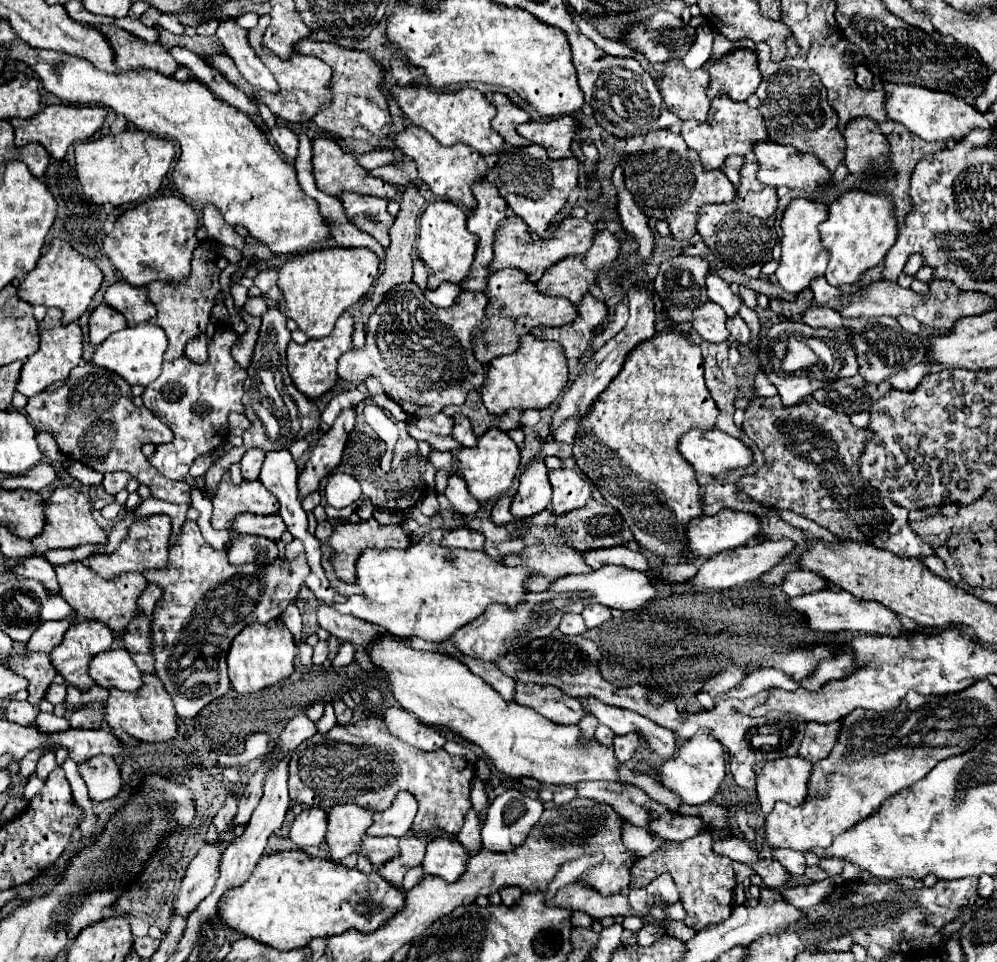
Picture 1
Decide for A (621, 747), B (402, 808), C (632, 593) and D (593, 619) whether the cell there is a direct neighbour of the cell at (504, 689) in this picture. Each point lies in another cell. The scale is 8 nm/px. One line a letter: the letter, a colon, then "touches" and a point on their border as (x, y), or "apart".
A: apart
B: apart
C: touches (475, 657)
D: apart

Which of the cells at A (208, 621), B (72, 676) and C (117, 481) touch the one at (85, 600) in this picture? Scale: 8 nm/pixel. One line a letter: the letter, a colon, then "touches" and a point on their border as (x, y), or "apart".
A: touches (146, 578)
B: touches (99, 622)
C: apart

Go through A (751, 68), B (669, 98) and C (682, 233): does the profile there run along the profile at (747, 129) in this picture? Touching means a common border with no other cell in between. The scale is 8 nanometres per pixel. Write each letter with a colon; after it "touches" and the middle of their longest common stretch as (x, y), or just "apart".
A: touches (728, 97)
B: touches (696, 120)
C: touches (698, 155)

